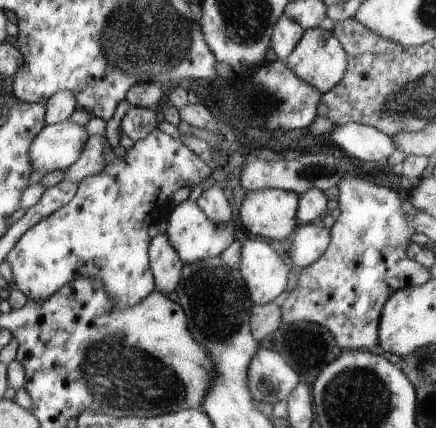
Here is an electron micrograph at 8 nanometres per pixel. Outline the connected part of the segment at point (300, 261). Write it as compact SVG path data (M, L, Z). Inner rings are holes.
M320 223L303 224L294 232L292 263L296 268L311 266L332 245L332 232Z

